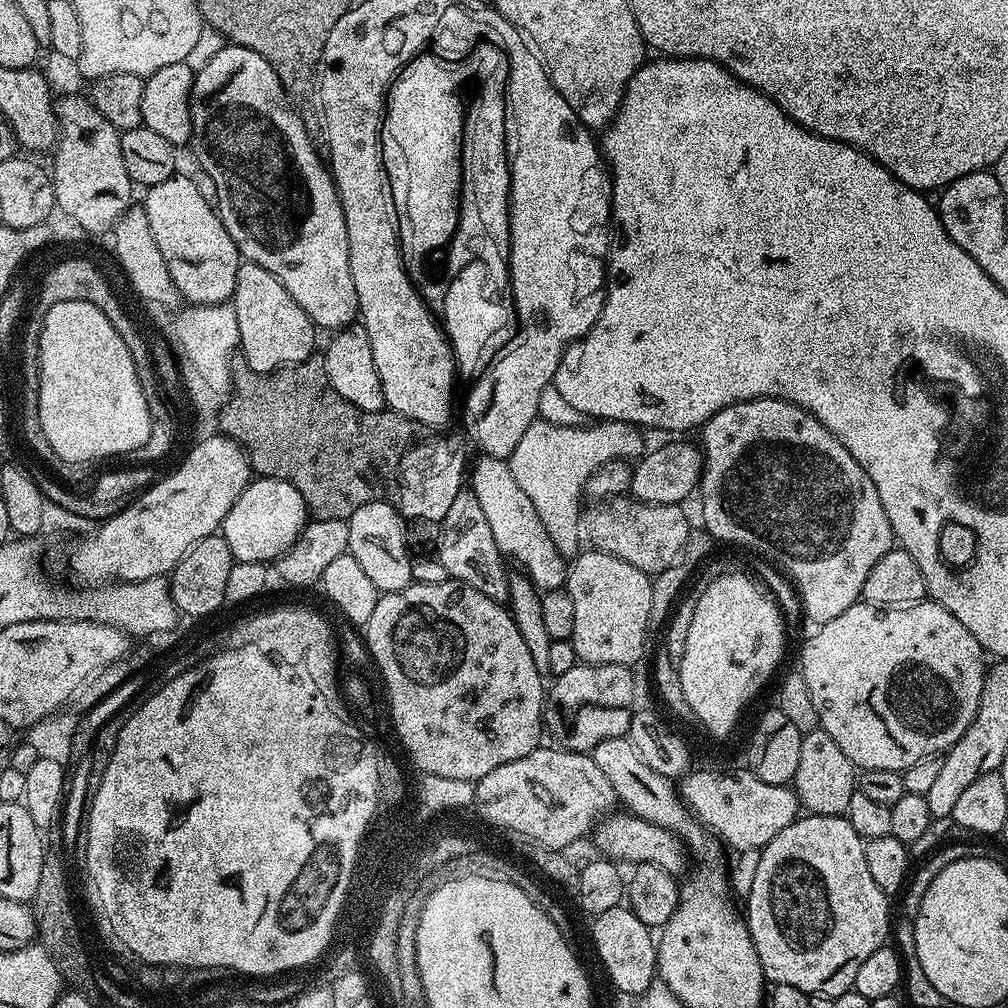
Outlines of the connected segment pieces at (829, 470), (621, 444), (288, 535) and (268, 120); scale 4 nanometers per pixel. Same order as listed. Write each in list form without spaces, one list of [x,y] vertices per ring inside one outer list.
[[[758,398],[757,400],[747,400],[738,402],[734,406],[726,406],[718,410],[699,429],[699,447],[702,449],[704,466],[700,483],[698,485],[698,497],[700,496],[700,516],[704,519],[703,531],[712,535],[713,541],[725,540],[728,544],[741,544],[744,548],[749,548],[752,552],[757,552],[760,556],[765,556],[768,560],[773,560],[776,564],[784,567],[784,572],[796,583],[796,592],[800,595],[800,600],[804,603],[804,612],[813,620],[813,625],[819,626],[830,622],[830,618],[838,618],[842,610],[846,610],[851,604],[860,600],[862,586],[866,586],[866,577],[870,574],[871,568],[878,563],[878,558],[886,554],[894,547],[894,537],[890,518],[886,518],[886,510],[882,506],[882,498],[878,498],[878,490],[874,490],[874,482],[858,466],[854,454],[818,422],[806,409],[800,408],[796,404],[791,404],[778,398]]]
[[[539,418],[528,427],[526,434],[522,434],[518,446],[514,446],[514,454],[508,457],[507,464],[518,486],[530,498],[546,534],[550,536],[559,553],[568,554],[572,548],[572,507],[579,502],[580,495],[585,495],[590,474],[594,474],[598,466],[611,460],[619,458],[632,462],[643,456],[646,451],[644,436],[645,433],[635,424],[623,424],[617,420],[592,422],[587,426],[574,427],[551,425],[550,422]]]
[[[256,478],[248,483],[246,490],[242,490],[238,502],[230,506],[230,514],[226,514],[222,525],[222,534],[230,546],[233,561],[276,562],[290,550],[309,516],[302,494],[298,494],[290,482]]]
[[[225,43],[224,48],[218,51],[218,54],[211,58],[210,62],[202,67],[202,70],[194,73],[190,97],[190,116],[192,118],[190,149],[192,148],[193,154],[196,155],[198,168],[214,178],[214,183],[217,186],[214,207],[220,213],[220,221],[226,226],[230,238],[234,238],[241,257],[247,263],[262,266],[262,270],[270,270],[270,274],[274,274],[274,278],[278,278],[278,282],[282,282],[282,286],[286,286],[286,294],[290,294],[290,298],[294,298],[294,302],[298,302],[298,306],[302,306],[302,310],[306,310],[306,314],[317,329],[339,330],[348,327],[357,319],[360,303],[358,302],[358,294],[354,290],[354,278],[350,274],[348,235],[346,234],[346,218],[342,210],[342,202],[340,195],[328,185],[326,173],[320,171],[321,163],[313,139],[304,129],[304,124],[296,109],[289,104],[285,96],[284,83],[280,81],[278,74],[274,74],[274,66],[270,66],[270,62],[266,62],[266,58],[262,58],[262,54],[254,54],[254,50],[246,50],[246,46]]]

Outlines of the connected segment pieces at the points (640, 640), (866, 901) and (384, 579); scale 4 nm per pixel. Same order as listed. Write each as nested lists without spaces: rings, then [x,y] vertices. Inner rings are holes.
[[[587,550],[567,569],[566,590],[574,598],[572,645],[577,661],[602,666],[633,666],[644,656],[644,643],[650,639],[649,573],[622,562],[605,552]]]
[[[811,814],[801,815],[782,834],[770,841],[760,853],[758,871],[754,873],[754,886],[750,886],[750,894],[746,898],[748,912],[746,919],[750,938],[754,942],[754,950],[758,950],[758,962],[762,962],[765,981],[772,984],[785,984],[786,986],[798,986],[798,990],[808,993],[809,996],[831,996],[833,998],[853,991],[852,983],[854,978],[858,978],[858,969],[874,950],[885,947],[887,938],[890,936],[890,920],[888,924],[888,904],[889,897],[878,890],[878,885],[874,882],[874,877],[870,875],[870,870],[866,866],[866,854],[864,853],[865,841],[856,833],[854,826],[843,816],[814,816]]]
[[[385,501],[370,502],[362,510],[354,510],[348,520],[348,552],[358,558],[358,566],[366,570],[370,582],[381,594],[397,592],[412,583],[412,561],[408,556],[408,536],[404,533],[406,520],[395,506]]]

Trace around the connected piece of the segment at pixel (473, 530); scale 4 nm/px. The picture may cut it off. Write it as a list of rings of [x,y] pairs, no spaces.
[[[461,490],[457,494],[450,510],[439,520],[438,529],[440,533],[436,536],[434,555],[442,562],[442,566],[446,566],[448,577],[460,584],[474,586],[474,590],[478,590],[478,594],[484,594],[486,598],[499,602],[507,601],[510,572],[504,569],[505,557],[500,553],[493,531],[490,530],[473,492]]]

